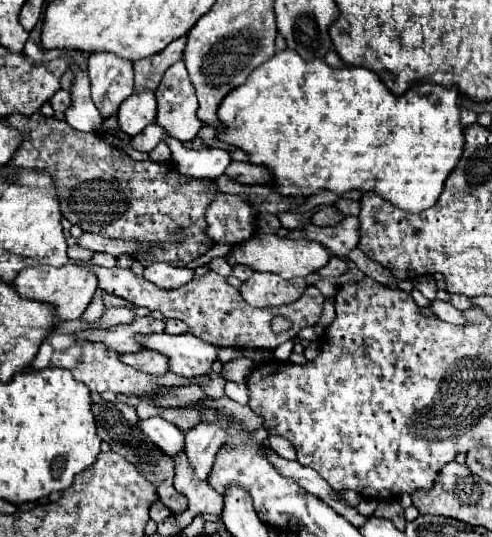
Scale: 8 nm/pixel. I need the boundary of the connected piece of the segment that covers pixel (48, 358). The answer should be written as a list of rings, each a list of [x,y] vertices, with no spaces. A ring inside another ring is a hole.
[[[59,333],[47,335],[47,339],[41,343],[31,363],[31,369],[47,369],[47,367],[69,369],[77,381],[85,383],[91,391],[97,391],[97,393],[113,391],[113,393],[145,397],[149,393],[159,391],[159,385],[151,379],[151,375],[145,375],[141,371],[135,371],[133,367],[123,365],[119,361],[119,353],[107,349],[103,343],[81,343],[73,339],[73,335],[59,335]]]

